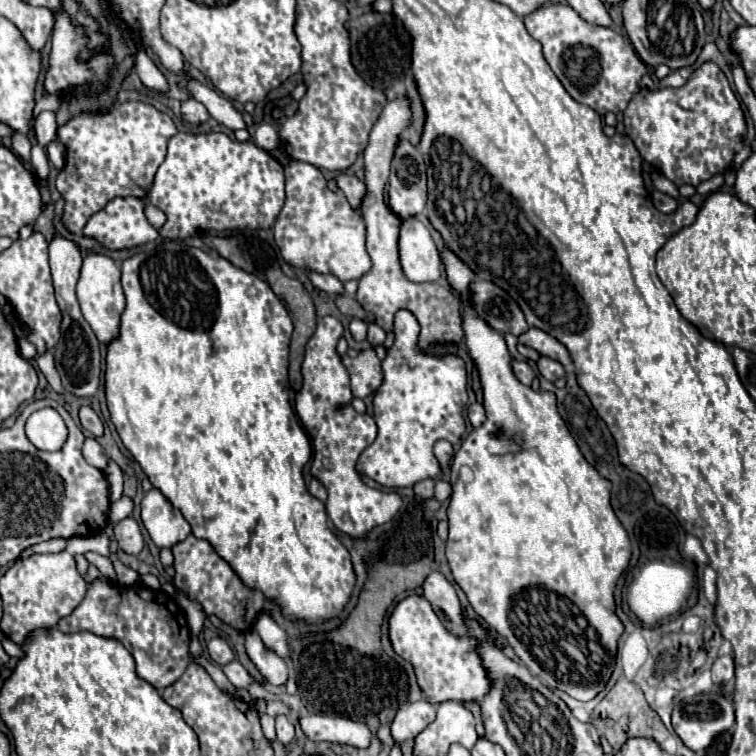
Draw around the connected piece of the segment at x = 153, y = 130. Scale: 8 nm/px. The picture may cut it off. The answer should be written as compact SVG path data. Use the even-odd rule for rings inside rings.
M141 101L115 103L105 113L79 113L65 125L59 125L57 139L65 147L65 167L59 171L55 185L65 201L61 219L67 231L83 231L93 213L101 211L111 199L123 195L143 199L149 225L155 229L163 227L165 213L157 211L145 195L151 189L157 167L165 159L167 143L175 133L177 127L167 113L161 113L153 105Z

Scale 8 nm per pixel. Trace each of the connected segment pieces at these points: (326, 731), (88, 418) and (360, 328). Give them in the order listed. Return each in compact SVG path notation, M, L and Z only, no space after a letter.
M331 715L301 717L301 729L311 741L333 741L365 749L371 745L371 731L367 725Z
M83 405L79 409L79 421L81 421L81 427L87 429L87 431L91 431L95 437L103 435L103 423L101 423L101 419L97 417L97 413L91 407Z
M351 319L349 331L351 331L351 335L353 335L355 341L363 341L365 335L367 335L367 323L361 321L361 319Z

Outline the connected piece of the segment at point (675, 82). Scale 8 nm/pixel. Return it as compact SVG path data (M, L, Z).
M673 71L665 79L661 79L659 83L661 83L661 87L683 87L687 83L687 77L685 75L679 75L677 71Z

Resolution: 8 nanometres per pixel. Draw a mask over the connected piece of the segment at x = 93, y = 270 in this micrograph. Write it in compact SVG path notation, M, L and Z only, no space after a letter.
M89 253L83 259L81 277L77 283L77 299L79 299L85 321L91 325L93 333L103 345L109 345L113 339L119 337L119 319L125 309L125 295L121 287L121 269L111 257Z

